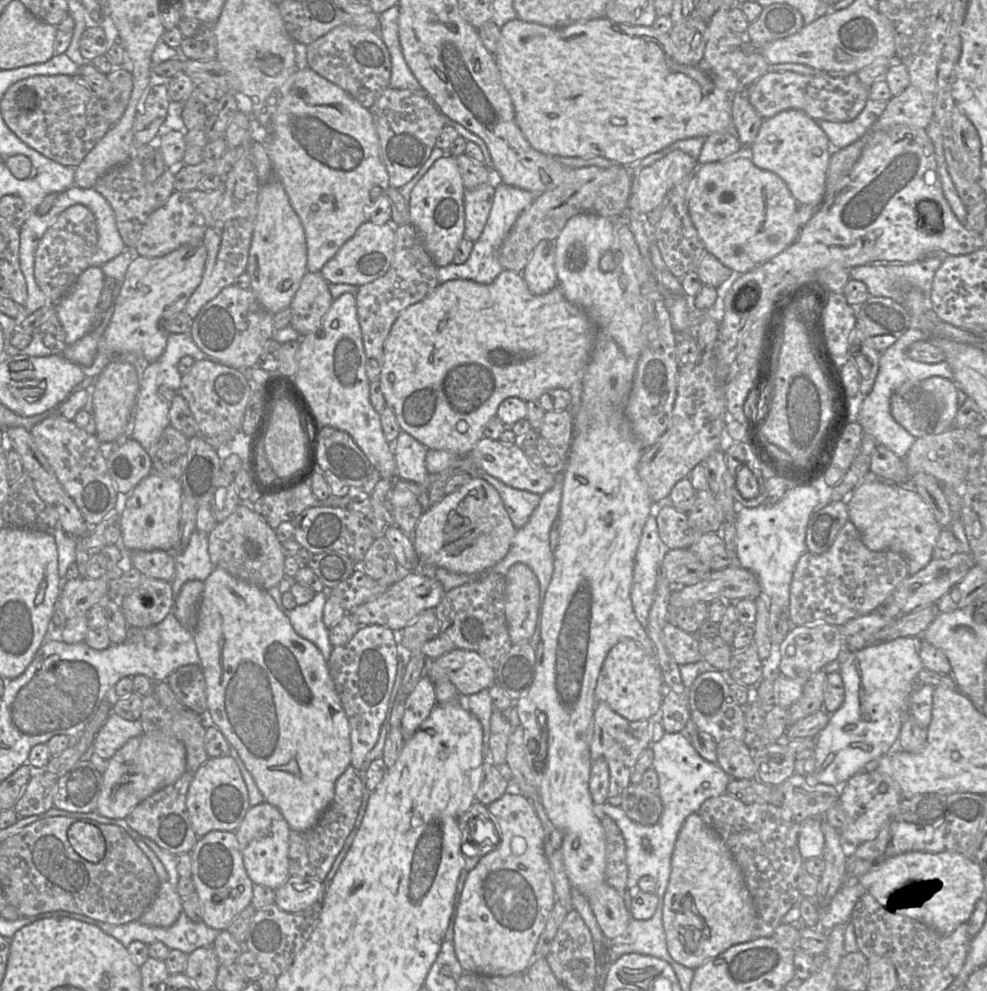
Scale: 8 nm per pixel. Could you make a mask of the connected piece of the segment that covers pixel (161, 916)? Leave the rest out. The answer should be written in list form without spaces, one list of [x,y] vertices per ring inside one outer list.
[[[169,881],[161,882],[154,901],[138,921],[153,927],[170,927],[183,911],[182,899],[177,886]]]

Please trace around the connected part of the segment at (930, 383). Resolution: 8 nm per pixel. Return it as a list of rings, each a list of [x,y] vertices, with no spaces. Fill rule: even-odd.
[[[932,376],[920,381],[920,388],[934,401],[937,408],[937,420],[931,430],[940,434],[952,427],[957,409],[957,388],[952,380]]]

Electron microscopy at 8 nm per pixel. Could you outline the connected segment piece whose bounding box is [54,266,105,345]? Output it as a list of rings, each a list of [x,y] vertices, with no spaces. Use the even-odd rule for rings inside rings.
[[[100,266],[83,271],[54,308],[65,330],[65,345],[71,345],[92,330],[105,275]]]

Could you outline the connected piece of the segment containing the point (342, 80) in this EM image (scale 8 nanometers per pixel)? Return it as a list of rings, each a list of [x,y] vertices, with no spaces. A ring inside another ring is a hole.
[[[341,25],[307,45],[309,67],[369,109],[389,87],[391,59],[378,32]]]

